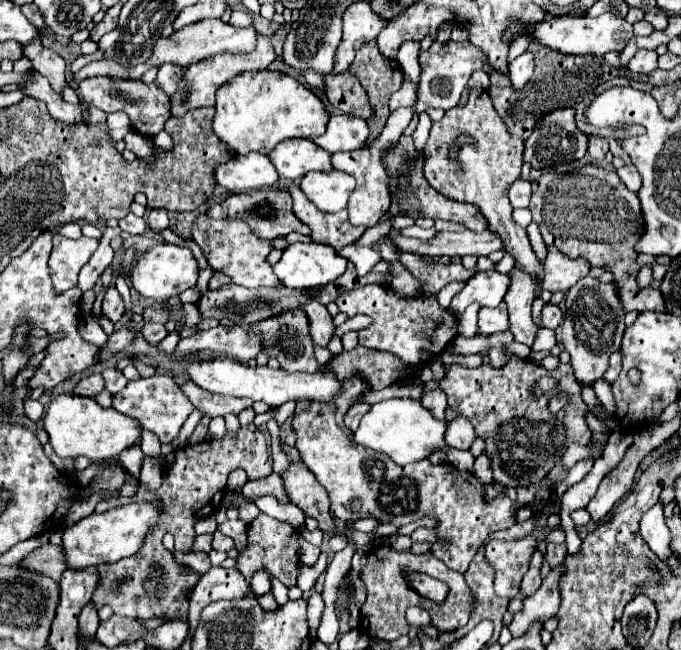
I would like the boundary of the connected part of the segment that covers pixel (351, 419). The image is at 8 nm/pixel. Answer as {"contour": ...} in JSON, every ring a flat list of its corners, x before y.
{"contour":[[355,403,355,405,347,411,347,415,345,415,345,425,347,425,351,431,357,431,359,421,361,421,361,417,363,417,367,411,369,411,369,405,365,405,365,403]]}

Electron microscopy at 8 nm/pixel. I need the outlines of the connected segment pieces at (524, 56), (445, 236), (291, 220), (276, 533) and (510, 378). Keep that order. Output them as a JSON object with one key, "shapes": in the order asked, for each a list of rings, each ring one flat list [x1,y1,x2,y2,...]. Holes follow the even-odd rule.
{"shapes":[[[521,53,509,63,509,79,515,89,521,89,533,75,535,69,535,55,533,53]],[[443,231,437,233,437,237,429,243,419,241,419,239,409,239,403,235,393,235,393,239,397,241,397,245,401,245,403,251,409,253,419,253,419,255,489,255,493,251,503,251,503,239,495,233,495,231,483,231,481,235,473,233,473,231,463,231,463,233,451,233,451,231]],[[261,189,261,191,251,191,251,193,233,193,225,201,215,203,213,207,207,209,207,217,211,219,239,219,249,225,249,229,261,237,261,239,275,239,281,235,289,235,291,231,309,235,309,229,297,221,297,217,291,211,291,195,285,189]],[[259,515,257,519,251,521,249,525,249,547,237,557,239,571,245,575,245,579,251,579,255,571,267,569,271,571,283,585,295,585,297,569,299,569,299,541,297,541,297,531,283,521,277,521,269,515]],[[511,355,509,361,499,369,491,363,481,363,475,369,451,365,439,387,447,395,449,407,467,417,477,437,485,441,483,453,491,461,493,479,507,487,527,487,539,481,553,469,571,441,587,445,591,437,585,421,589,405,581,399,581,387,577,385,573,367,569,363,559,363,557,369,547,371,543,365],[545,375,559,379,559,391,565,391,569,397,567,407,557,415,547,409,545,397,541,401,533,401,533,381]]]}

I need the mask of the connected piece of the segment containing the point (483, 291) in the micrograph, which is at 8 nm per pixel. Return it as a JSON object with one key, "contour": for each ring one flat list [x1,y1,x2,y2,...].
{"contour":[[479,271,469,281,465,281,463,289,453,297,449,311,455,317,461,317,471,303,479,303,481,307,497,307,507,293,507,285,507,275,499,271]]}

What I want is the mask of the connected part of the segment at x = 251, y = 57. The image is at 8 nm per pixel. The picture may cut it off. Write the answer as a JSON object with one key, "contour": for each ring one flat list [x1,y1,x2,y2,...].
{"contour":[[259,35,259,43,257,43,257,49,253,53,247,53,247,55,241,55,241,57,229,57,229,55,209,57,205,61,199,61,197,65,185,67,185,71,183,71,179,83,177,83,177,91,171,95,171,115,173,117,183,117,187,111,193,111,193,109,199,109,199,107,205,107,205,105,215,105,215,93,221,85,225,85,227,81,231,81,239,73,263,71,273,63,273,59,275,59,275,51,273,51,269,39]]}

